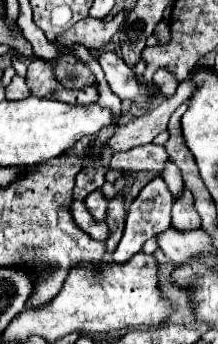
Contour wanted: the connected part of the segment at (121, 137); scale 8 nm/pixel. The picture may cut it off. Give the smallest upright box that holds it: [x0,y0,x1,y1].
[108,80,194,152]

